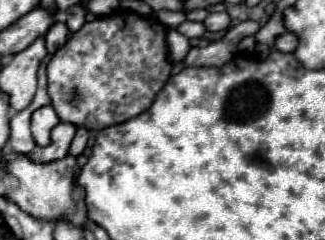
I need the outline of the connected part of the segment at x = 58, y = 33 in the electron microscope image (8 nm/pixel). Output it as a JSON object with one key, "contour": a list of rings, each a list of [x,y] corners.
{"contour":[[[54,23],[46,33],[46,49],[48,53],[56,53],[68,41],[68,27],[64,23]]]}

